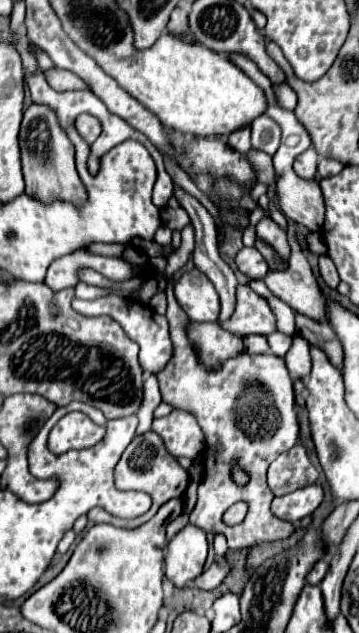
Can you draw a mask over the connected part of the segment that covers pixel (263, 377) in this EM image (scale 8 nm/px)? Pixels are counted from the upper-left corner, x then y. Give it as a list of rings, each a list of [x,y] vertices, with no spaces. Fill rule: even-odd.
[[[168,281],[168,313],[166,319],[170,323],[170,339],[172,339],[172,359],[168,365],[156,375],[162,401],[164,403],[180,403],[182,409],[188,409],[196,415],[198,425],[204,433],[204,453],[202,465],[204,475],[198,487],[198,503],[196,511],[190,513],[190,523],[216,535],[222,533],[228,541],[230,551],[250,549],[258,543],[270,543],[288,539],[296,527],[290,521],[280,521],[272,511],[270,503],[274,493],[266,483],[268,465],[284,451],[290,451],[298,441],[298,421],[294,411],[294,389],[292,377],[286,369],[284,357],[266,353],[252,355],[240,353],[232,359],[226,359],[220,369],[208,369],[200,357],[192,341],[188,339],[188,315],[182,311],[174,297],[174,281]],[[240,465],[248,473],[246,485],[236,485],[232,479],[232,467]],[[244,501],[248,505],[246,519],[236,527],[226,527],[222,523],[224,511]]]

